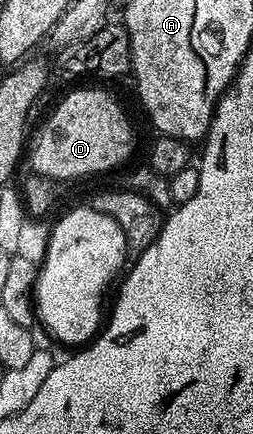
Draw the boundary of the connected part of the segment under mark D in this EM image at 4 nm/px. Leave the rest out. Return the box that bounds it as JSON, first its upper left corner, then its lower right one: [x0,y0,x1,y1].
[27,87,133,181]

